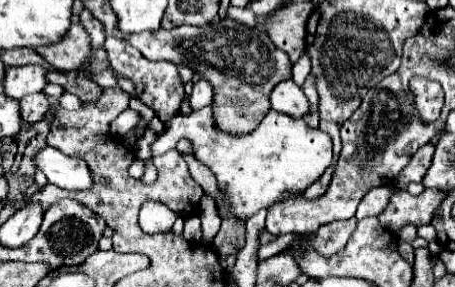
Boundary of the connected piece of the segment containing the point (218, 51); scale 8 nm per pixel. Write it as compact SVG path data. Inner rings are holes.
M231 18L215 20L205 28L177 26L173 30L161 28L161 32L141 32L127 36L127 40L149 60L169 60L177 66L189 64L191 68L199 68L203 78L207 78L215 90L213 116L217 126L231 136L253 132L271 108L269 92L273 90L273 84L291 78L287 54L273 46L265 28L247 28Z

